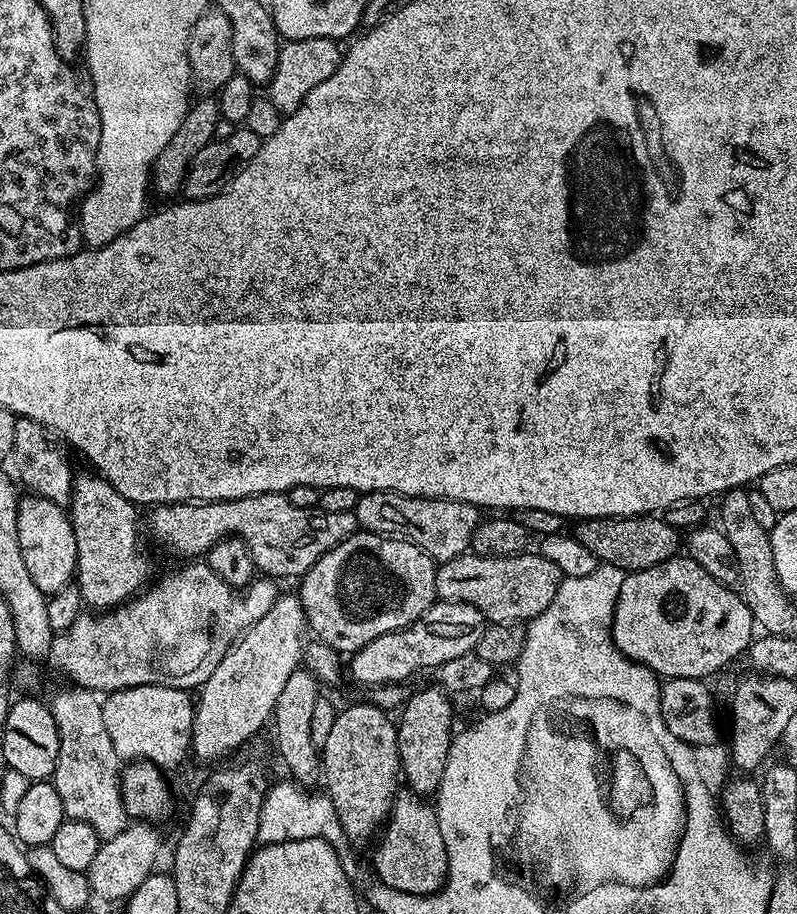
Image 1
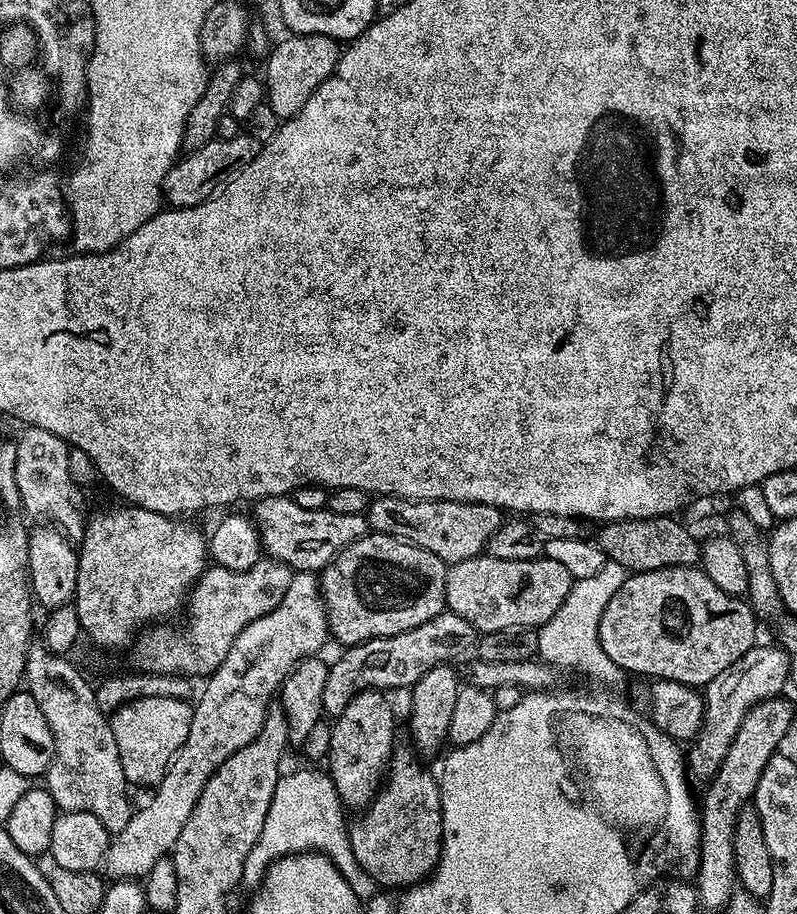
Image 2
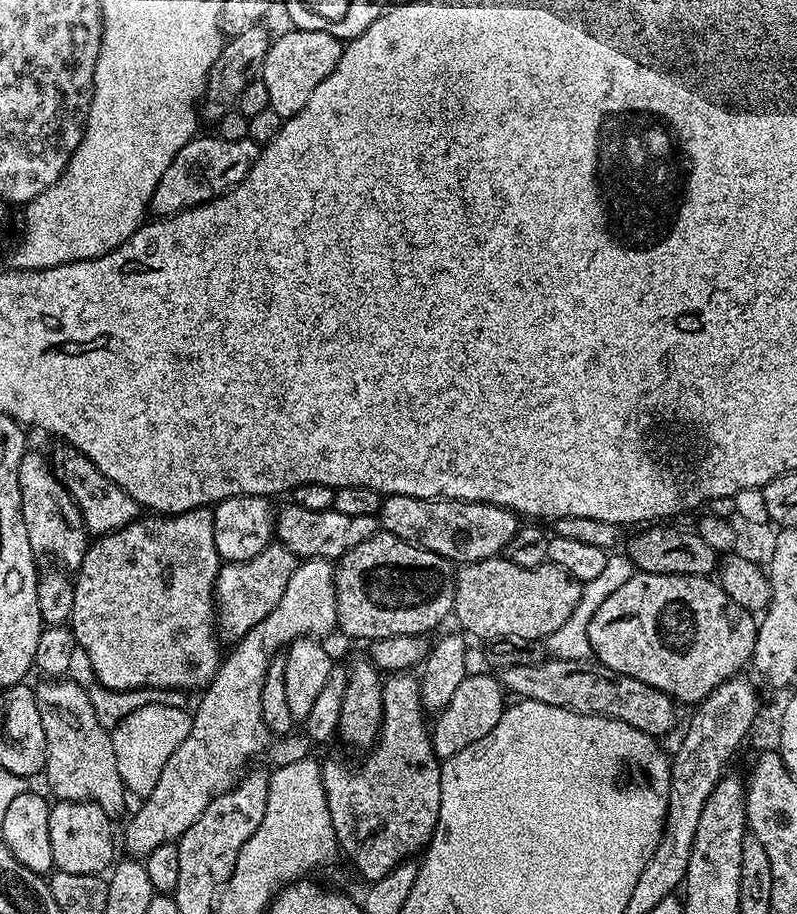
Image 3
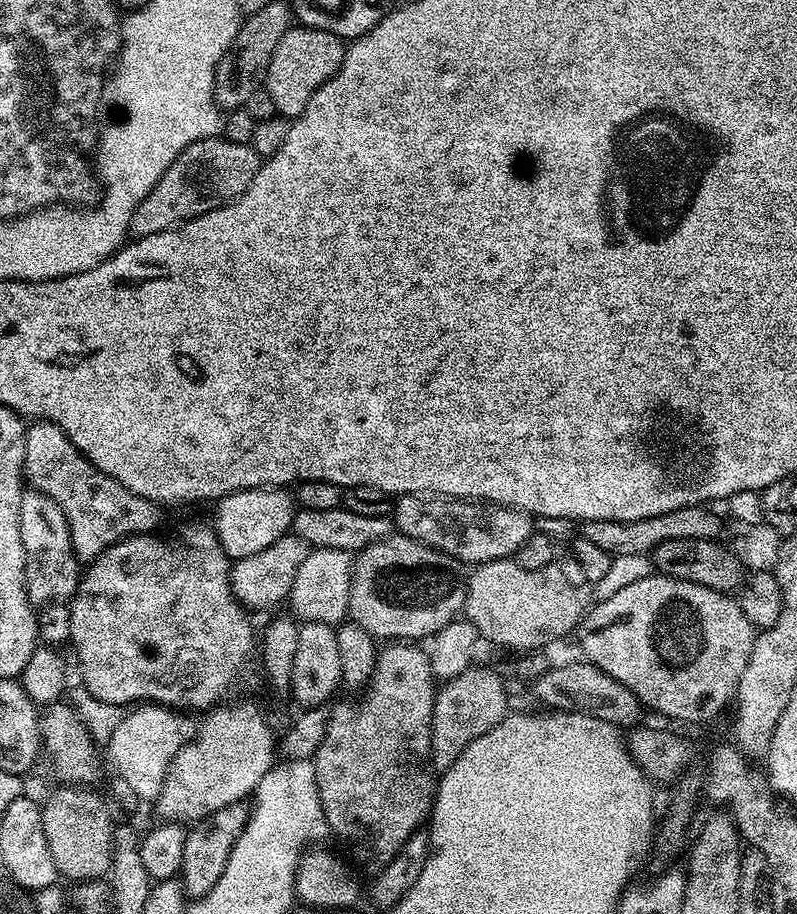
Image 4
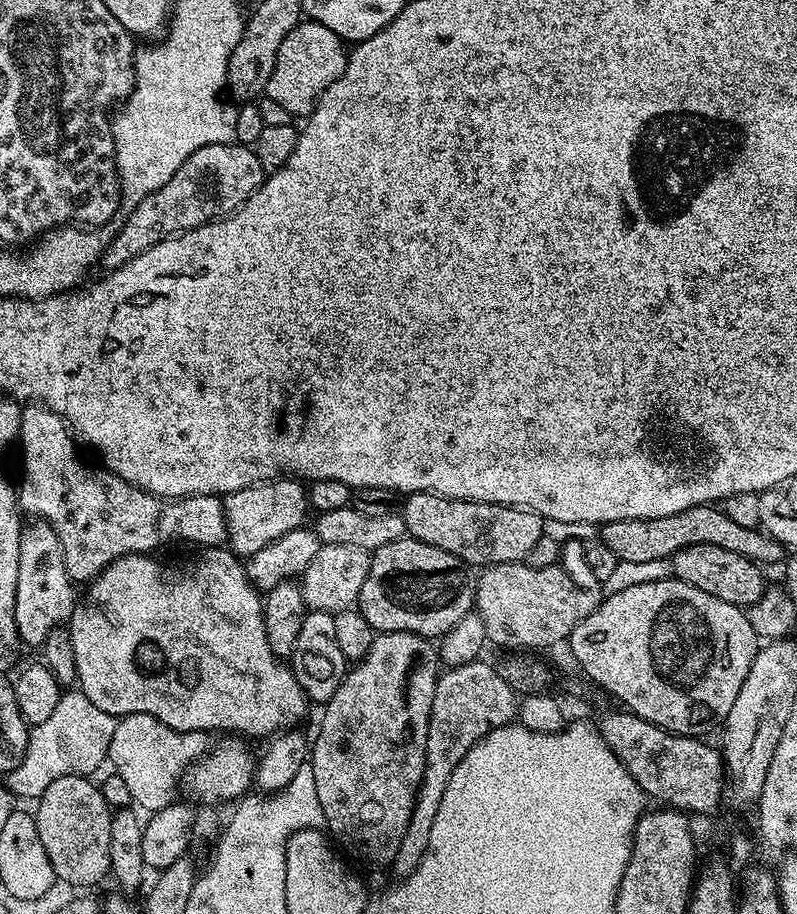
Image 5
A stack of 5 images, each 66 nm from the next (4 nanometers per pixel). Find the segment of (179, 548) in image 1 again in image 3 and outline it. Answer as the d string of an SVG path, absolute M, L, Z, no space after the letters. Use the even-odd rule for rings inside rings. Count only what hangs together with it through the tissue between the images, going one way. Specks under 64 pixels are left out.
M288 502L274 516L274 536L286 545L301 561L340 559L354 546L366 542L378 531L378 520L366 514L338 514L334 511L302 510L302 506Z

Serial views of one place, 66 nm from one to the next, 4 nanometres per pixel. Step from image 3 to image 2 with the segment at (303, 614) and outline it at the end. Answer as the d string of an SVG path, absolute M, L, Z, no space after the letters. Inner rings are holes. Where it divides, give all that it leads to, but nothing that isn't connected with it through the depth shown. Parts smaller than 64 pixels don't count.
M298 572L293 575L290 582L290 590L286 590L286 598L270 610L262 618L250 622L238 638L234 638L234 646L230 646L230 654L222 658L222 662L207 677L205 686L199 693L192 709L192 721L190 722L190 734L186 734L186 742L182 742L176 756L164 769L164 776L159 784L155 785L152 801L145 808L137 807L133 811L130 822L126 822L126 830L115 833L111 837L108 849L104 855L103 871L112 875L113 881L136 880L144 878L159 859L167 857L172 847L178 842L178 834L182 834L182 826L186 826L186 818L190 818L190 810L198 802L202 794L202 786L246 742L250 742L262 730L262 718L266 714L269 704L273 703L274 697L280 691L293 666L308 656L317 655L324 643L329 643L330 633L328 631L328 610L324 606L324 598L320 594L320 582L315 572Z

